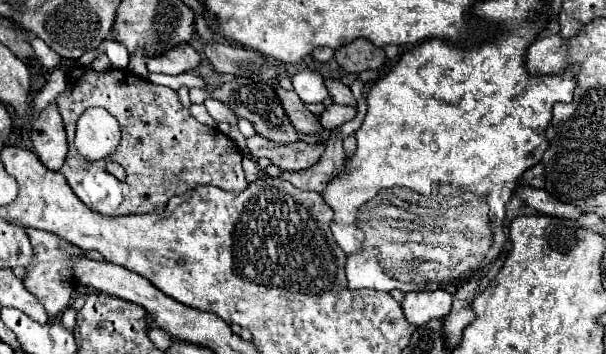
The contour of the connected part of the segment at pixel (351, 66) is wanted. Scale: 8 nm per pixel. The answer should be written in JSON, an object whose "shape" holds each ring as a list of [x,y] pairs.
{"shape":[[[357,38],[357,40],[341,46],[335,52],[335,58],[343,70],[359,74],[363,70],[381,68],[385,62],[385,52],[383,52],[383,48],[373,46],[369,40]]]}

